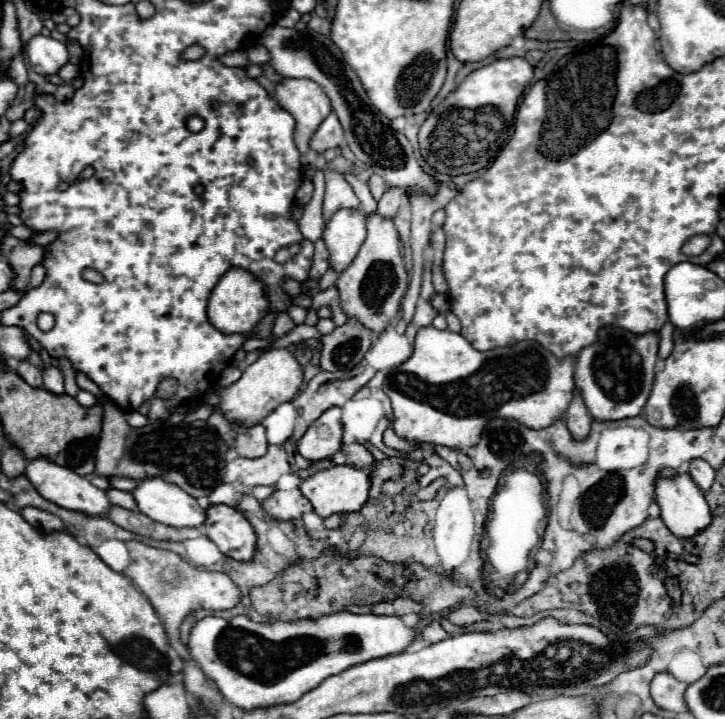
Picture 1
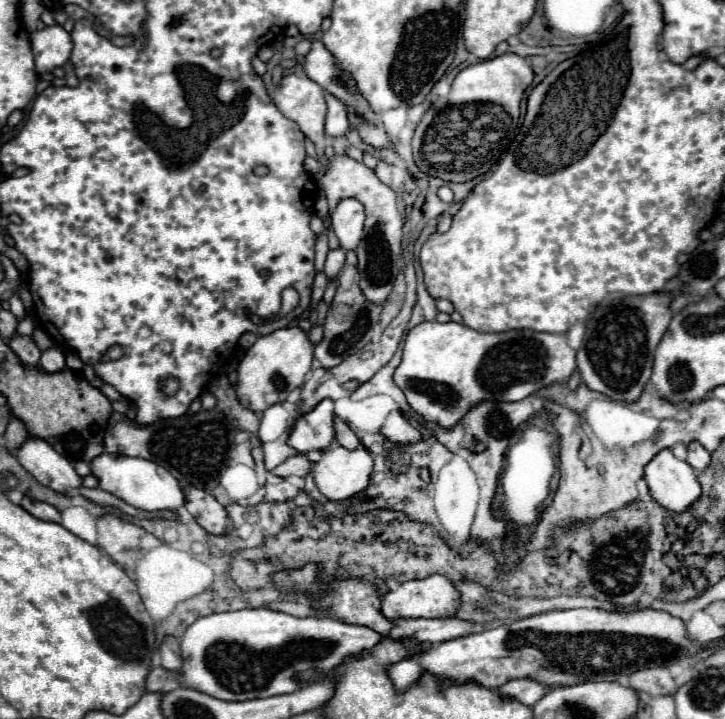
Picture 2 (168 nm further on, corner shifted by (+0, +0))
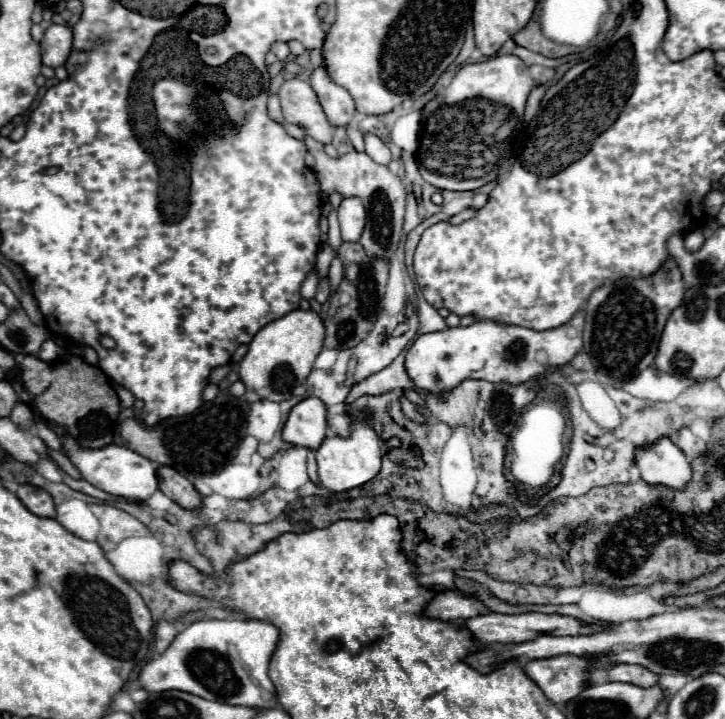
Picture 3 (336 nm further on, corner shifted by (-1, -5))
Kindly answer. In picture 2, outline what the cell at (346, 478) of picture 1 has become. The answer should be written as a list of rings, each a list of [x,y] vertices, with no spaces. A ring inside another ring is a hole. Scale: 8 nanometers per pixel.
[[[340,445],[326,447],[318,463],[312,465],[312,475],[318,489],[330,501],[352,497],[366,489],[374,459],[364,445],[344,449]]]

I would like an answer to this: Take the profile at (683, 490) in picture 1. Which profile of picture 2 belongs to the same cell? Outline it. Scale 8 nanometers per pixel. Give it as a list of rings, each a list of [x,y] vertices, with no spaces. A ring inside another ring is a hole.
[[[662,449],[646,467],[644,479],[650,495],[666,509],[680,513],[700,497],[700,483],[696,471],[674,457],[670,449]]]

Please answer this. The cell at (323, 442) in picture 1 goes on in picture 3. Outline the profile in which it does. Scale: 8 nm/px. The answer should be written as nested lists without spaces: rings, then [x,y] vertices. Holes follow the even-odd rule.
[[[305,398],[291,412],[283,426],[283,440],[293,446],[317,450],[327,436],[327,408],[319,398]]]

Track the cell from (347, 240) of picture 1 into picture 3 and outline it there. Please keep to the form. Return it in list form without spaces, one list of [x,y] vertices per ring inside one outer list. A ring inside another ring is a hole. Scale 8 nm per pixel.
[[[345,198],[339,206],[339,224],[341,238],[345,242],[359,242],[359,236],[365,226],[365,208],[359,198]]]

